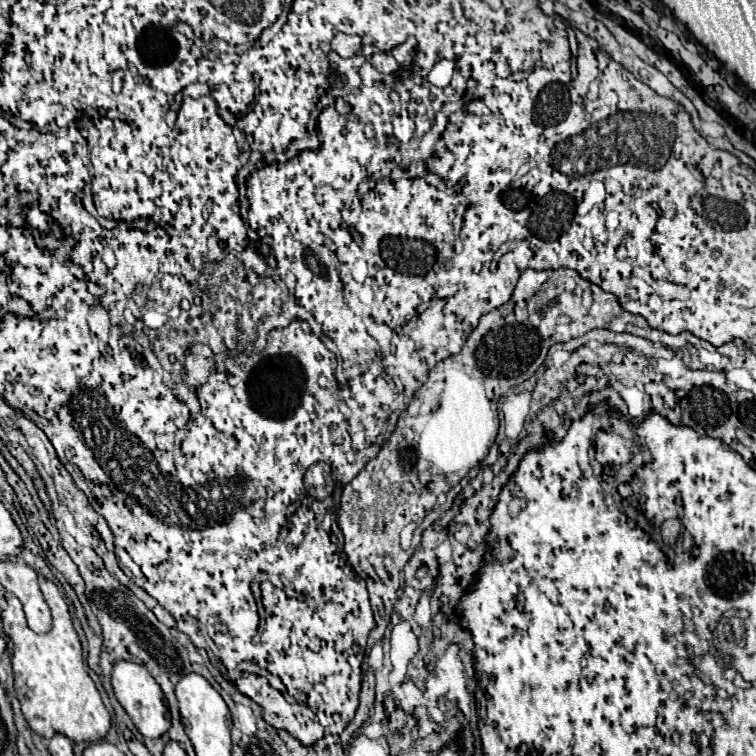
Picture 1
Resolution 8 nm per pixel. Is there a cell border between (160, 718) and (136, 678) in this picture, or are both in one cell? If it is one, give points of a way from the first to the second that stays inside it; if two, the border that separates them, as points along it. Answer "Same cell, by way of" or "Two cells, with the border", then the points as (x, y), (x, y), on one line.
Same cell, by way of (147, 699)

